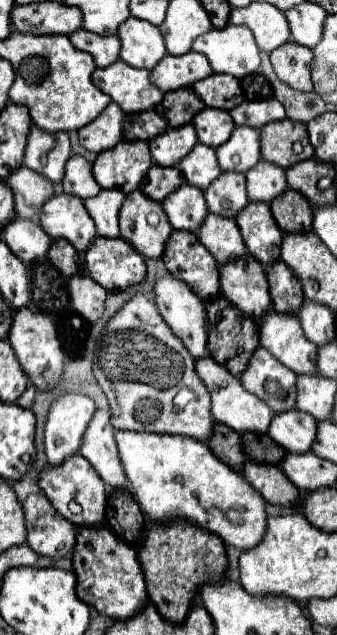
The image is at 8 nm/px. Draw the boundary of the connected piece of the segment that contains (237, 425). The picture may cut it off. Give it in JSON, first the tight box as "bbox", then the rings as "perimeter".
{"bbox":[195,356,273,434],"perimeter":[[[209,356],[203,358],[203,360],[199,360],[195,364],[195,370],[197,370],[199,378],[203,380],[203,384],[207,386],[207,390],[211,394],[211,412],[213,412],[215,422],[229,426],[237,434],[245,434],[245,432],[265,434],[269,430],[269,424],[273,420],[273,412],[255,394],[249,394],[243,388],[243,384],[241,384],[239,378],[231,376],[223,366],[217,366],[217,362],[213,362]]]}

